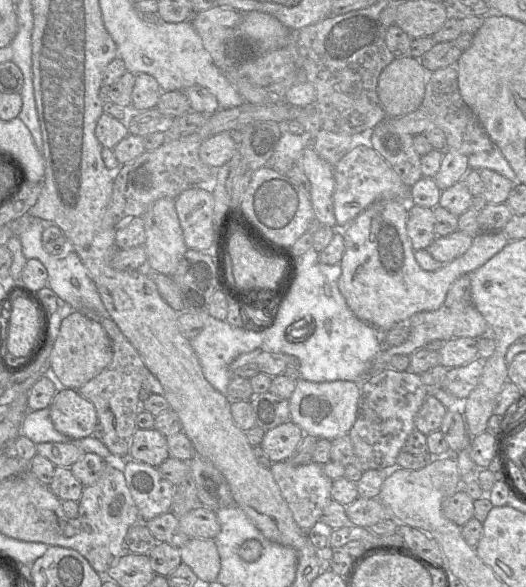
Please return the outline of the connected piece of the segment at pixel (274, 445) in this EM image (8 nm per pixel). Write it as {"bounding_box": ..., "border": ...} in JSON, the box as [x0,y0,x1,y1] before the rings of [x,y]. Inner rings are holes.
{"bounding_box":[260,420,304,463],"border":[[[291,420],[266,431],[260,446],[272,463],[286,461],[301,442],[304,432]]]}

